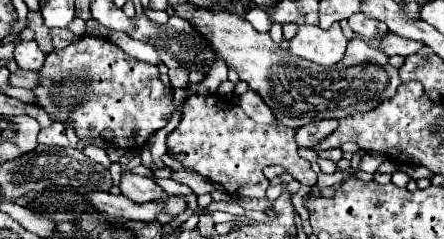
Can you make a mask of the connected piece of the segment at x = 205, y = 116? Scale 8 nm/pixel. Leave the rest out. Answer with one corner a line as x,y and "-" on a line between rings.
190,95
186,99
184,119
168,135
168,153
186,169
222,185
234,199
264,199
270,181
264,177
262,169
268,165
284,167
284,171
302,185
316,185
316,173
310,169
310,163
298,155
292,129
282,125
260,125
246,117
238,105
232,105
224,97
218,101
216,95

